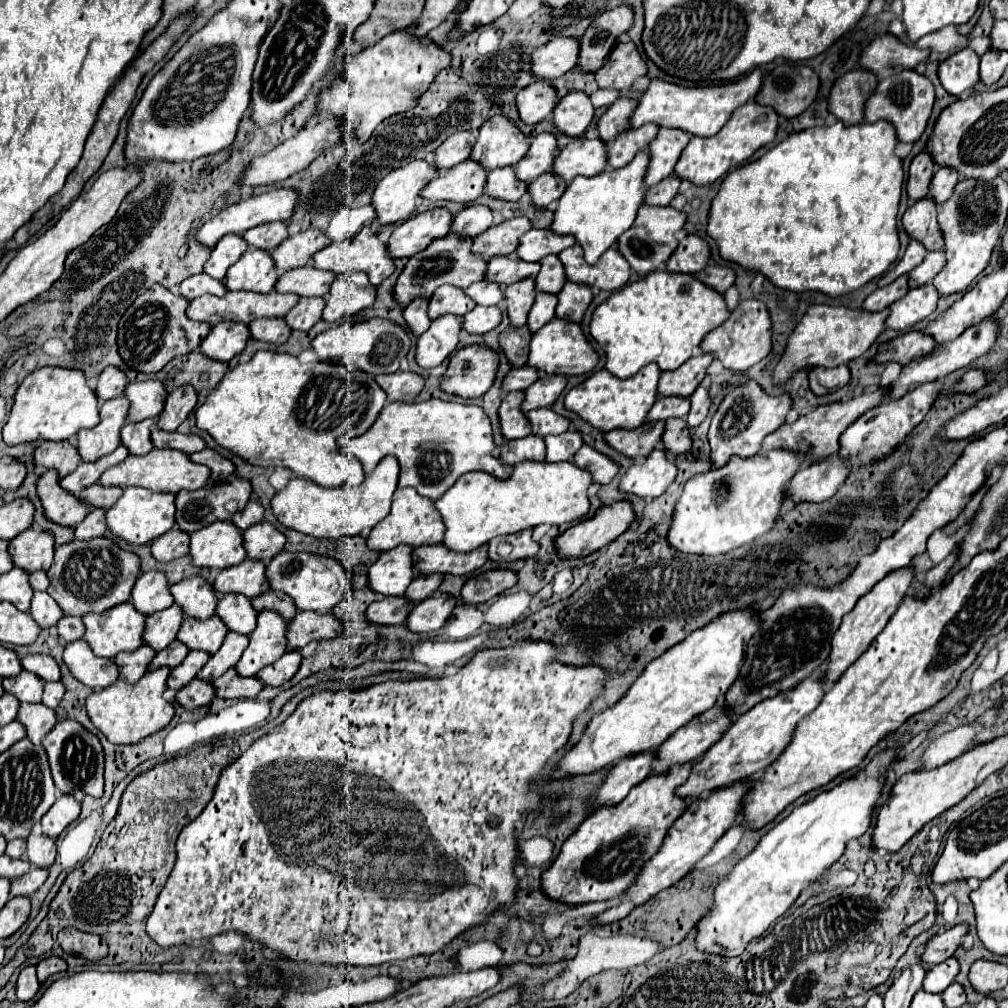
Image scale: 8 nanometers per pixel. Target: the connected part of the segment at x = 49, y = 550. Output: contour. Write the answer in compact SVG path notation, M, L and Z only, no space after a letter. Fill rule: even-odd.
M28 528L22 536L16 536L8 544L8 554L16 568L26 570L28 574L36 570L48 570L54 558L54 540L48 532L36 532Z

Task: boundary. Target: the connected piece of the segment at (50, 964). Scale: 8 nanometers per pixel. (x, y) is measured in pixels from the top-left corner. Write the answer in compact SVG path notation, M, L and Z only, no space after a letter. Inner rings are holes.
M50 956L50 958L42 960L42 962L36 966L36 970L38 970L38 980L40 980L40 982L46 982L52 974L66 972L68 966L66 966L66 962L64 962L62 958L58 958L58 956Z

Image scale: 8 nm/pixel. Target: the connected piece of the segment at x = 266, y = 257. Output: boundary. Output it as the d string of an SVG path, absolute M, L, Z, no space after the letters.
M248 248L240 256L240 260L228 268L224 280L228 290L250 290L268 294L270 290L274 290L278 274L268 252Z

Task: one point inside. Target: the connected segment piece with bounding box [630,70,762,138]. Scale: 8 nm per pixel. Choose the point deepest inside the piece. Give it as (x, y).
(702, 112)

